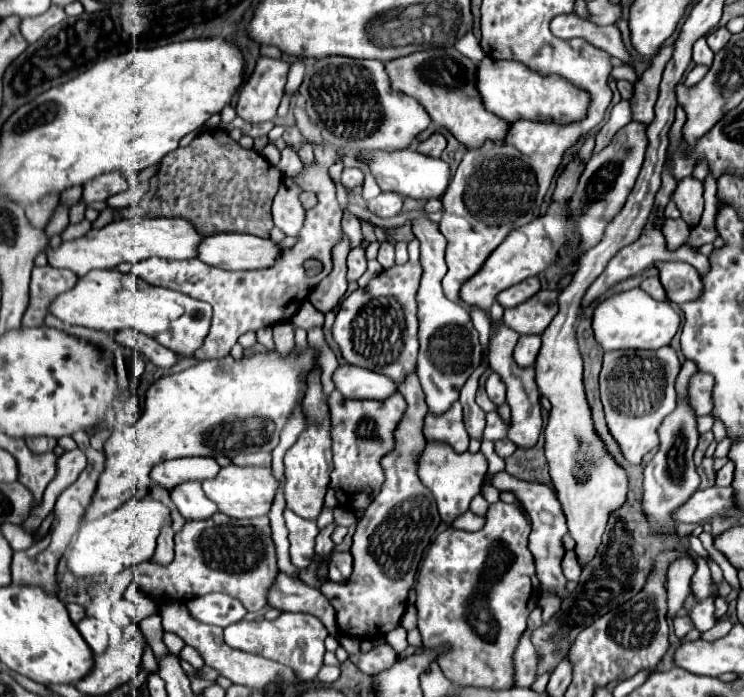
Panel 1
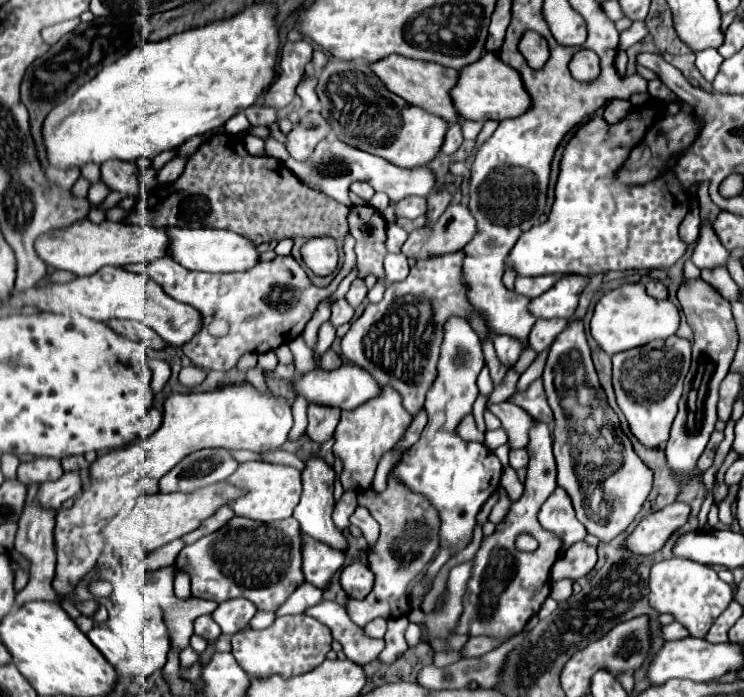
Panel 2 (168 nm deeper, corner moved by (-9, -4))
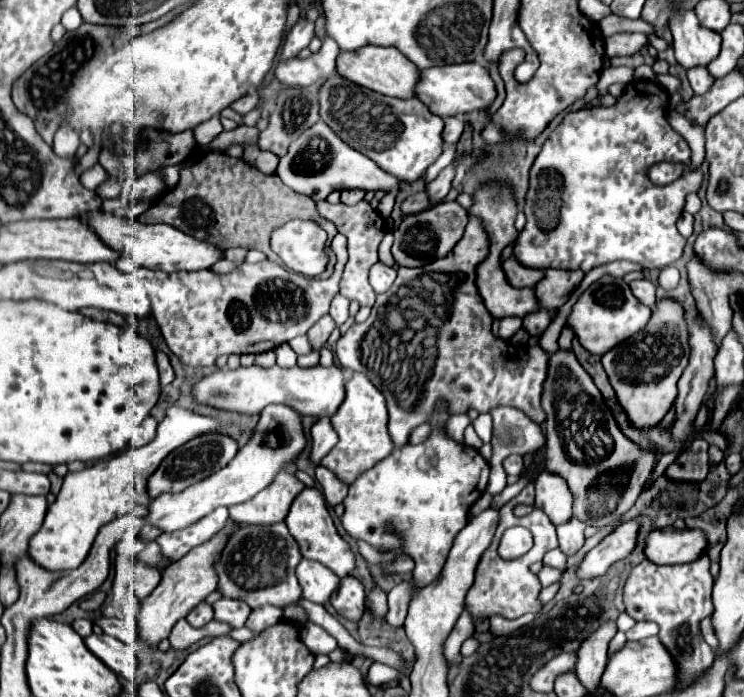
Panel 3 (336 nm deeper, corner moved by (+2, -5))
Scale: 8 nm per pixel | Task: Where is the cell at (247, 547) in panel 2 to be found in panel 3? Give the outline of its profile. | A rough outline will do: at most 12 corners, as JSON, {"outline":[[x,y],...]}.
{"outline":[[283,521],[235,523],[217,591],[251,609],[301,599]]}

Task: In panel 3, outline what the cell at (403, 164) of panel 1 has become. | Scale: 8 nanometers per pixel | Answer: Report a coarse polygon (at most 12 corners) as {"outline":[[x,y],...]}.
{"outline":[[313,125],[281,157],[277,175],[293,191],[325,201],[343,187],[387,191],[399,181]]}

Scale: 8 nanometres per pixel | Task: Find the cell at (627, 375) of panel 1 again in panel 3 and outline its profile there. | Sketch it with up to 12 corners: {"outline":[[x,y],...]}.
{"outline":[[681,305],[601,357],[635,429],[673,407],[689,357]]}

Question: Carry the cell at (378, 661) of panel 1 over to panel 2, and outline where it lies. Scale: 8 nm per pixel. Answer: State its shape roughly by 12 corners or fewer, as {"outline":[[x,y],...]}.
{"outline":[[406,616],[388,620],[382,662],[394,662],[406,648]]}

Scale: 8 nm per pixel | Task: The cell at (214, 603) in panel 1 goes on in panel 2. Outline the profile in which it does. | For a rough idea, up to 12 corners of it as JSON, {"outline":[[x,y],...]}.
{"outline":[[232,598],[214,610],[222,634],[248,626],[256,606]]}

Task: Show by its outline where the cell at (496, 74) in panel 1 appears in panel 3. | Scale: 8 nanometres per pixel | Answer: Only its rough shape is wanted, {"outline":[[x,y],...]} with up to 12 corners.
{"outline":[[477,61],[421,71],[417,97],[439,117],[483,111],[497,99]]}

